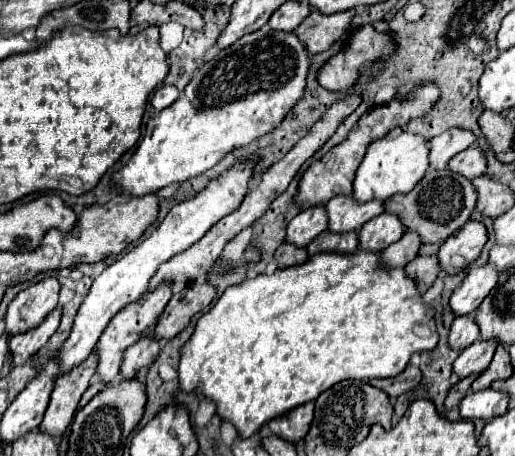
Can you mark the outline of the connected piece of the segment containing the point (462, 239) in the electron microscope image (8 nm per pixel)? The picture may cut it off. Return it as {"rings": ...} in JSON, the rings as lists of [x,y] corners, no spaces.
{"rings":[[[469,220],[465,228],[457,230],[457,234],[449,236],[449,240],[441,246],[437,256],[441,260],[443,272],[455,274],[455,268],[451,264],[453,256],[461,256],[465,260],[465,266],[469,266],[473,260],[479,258],[485,242],[487,242],[487,228],[477,220]]]}

